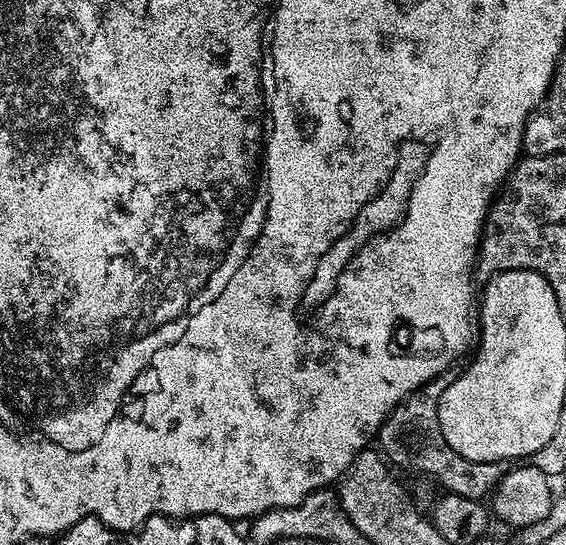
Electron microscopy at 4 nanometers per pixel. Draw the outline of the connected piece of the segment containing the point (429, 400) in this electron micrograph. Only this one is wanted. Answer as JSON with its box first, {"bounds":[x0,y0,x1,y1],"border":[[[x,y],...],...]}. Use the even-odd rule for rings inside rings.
{"bounds":[377,390,504,500],"border":[[[419,390],[406,397],[404,403],[396,405],[378,431],[377,443],[382,443],[381,451],[385,459],[395,469],[411,468],[414,472],[426,472],[434,480],[443,484],[447,493],[473,500],[487,497],[498,485],[504,475],[501,463],[473,464],[471,460],[460,458],[440,434],[435,434],[438,427],[438,402],[426,390]]]}

